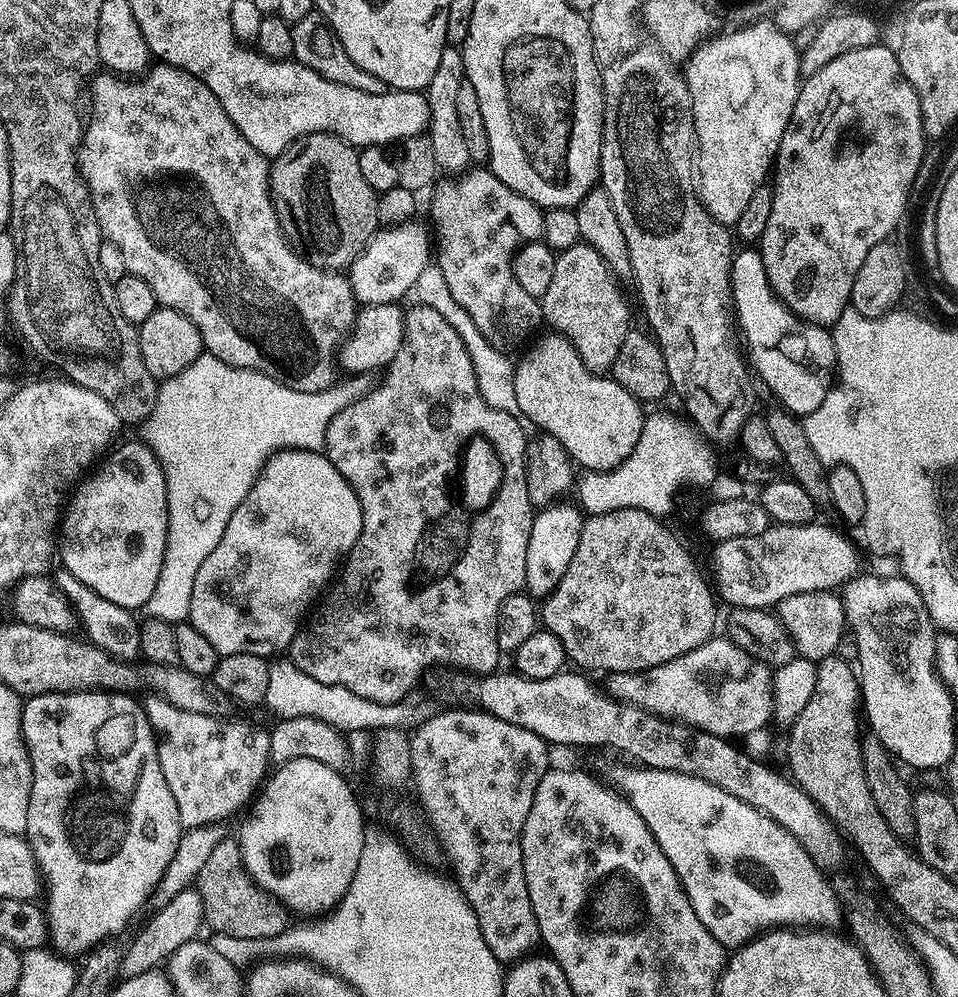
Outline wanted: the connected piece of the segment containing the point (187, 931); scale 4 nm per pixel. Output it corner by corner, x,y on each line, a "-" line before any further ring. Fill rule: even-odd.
195,887
182,890
182,894
174,894
174,898
166,902
166,906
156,908
153,913
153,916
137,930
136,937
128,945
123,945
118,965
120,980
129,980
138,974
157,971
171,958
174,950
178,950
178,946
197,939
201,935
200,928
205,927
204,907

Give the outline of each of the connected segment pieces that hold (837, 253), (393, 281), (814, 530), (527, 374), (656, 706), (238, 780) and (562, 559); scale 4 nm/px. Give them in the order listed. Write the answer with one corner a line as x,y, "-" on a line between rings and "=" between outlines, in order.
878,43
874,46
866,46
862,50
850,50
850,54
842,54
842,58
834,58
834,62
822,66
818,74
807,77
799,85
796,101
792,107
792,116
788,120
776,151
774,175
771,177
773,180
770,180
772,190
770,218
766,222
766,230
762,238
758,241
758,251
762,258
764,273
773,292
795,316
810,324
831,326
849,307
858,266
862,266
866,254
870,254
873,246
885,243
891,237
888,235
899,226
900,219
904,216
904,207
908,204
908,191
911,190
912,183
920,172
920,163
924,164
926,160
926,137
920,114
920,99
902,74
899,55
893,49
891,52
884,47
883,43
=
416,222
399,226
388,226
377,231
369,240
363,252
352,261
347,273
348,281
352,283
352,293
361,305
393,304
400,302
404,295
411,293
418,282
418,273
430,262
430,232
427,227
419,228
=
813,522
811,524
799,524
798,526
790,526
789,524
773,523
760,534
753,536
730,538
728,541
717,543
712,549
712,576
715,591
718,593
719,599
728,603
732,608
767,608
779,604
782,598
786,598
790,594
806,594
807,592
831,592
839,589
848,583
853,576
857,575
856,568
856,552
852,549
852,544
839,532
836,528
831,528
828,524
820,524
821,522
=
547,334
524,357
520,364
514,368
514,394
518,398
518,410
529,425
537,424
542,431
551,439
577,465
581,464
581,469
590,472
609,472
611,468
617,468
638,446
638,438
642,434
642,426
646,415
645,409
642,410
641,401
635,400
618,382
604,374
592,372
578,358
578,350
559,334
=
713,638
708,640
702,646
698,646
694,650
690,650
686,654
682,654
678,658
674,658
670,662
666,662
662,666
654,666
645,672
613,672
607,677
608,686
606,692
615,700
620,700
623,704
633,704
646,712
652,712
656,716
665,716
668,720
678,720
681,724
690,724
693,728
709,732
715,736
725,738
737,738
736,736
748,736
751,732
756,732
763,726
772,715
772,683
770,681
770,669
767,664
758,662
750,654
746,654
746,650
738,650
738,646
734,646
726,638
=
155,694
147,698
143,701
144,713
156,734
166,786
178,802
181,829
224,824
239,808
247,809
270,772
269,729
224,716
190,714
190,710
178,710
=
557,502
541,508
532,517
530,542
526,546
526,578
524,588
527,595
533,598
547,598
562,582
562,574
570,566
574,558
574,550
578,550
578,538
582,538
585,513
575,503

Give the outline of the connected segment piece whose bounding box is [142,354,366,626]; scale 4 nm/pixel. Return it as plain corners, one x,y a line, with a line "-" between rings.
201,354
186,370
174,374
156,389
156,401
148,413
144,424
143,443
152,449
164,471
166,478
166,498
168,499
168,533
166,534
166,554
162,558
162,574
158,574
158,586
150,594
150,602
142,609
145,617
161,620
179,626
188,620
190,614
190,593
194,590
194,574
198,566
206,562
206,557
222,538
226,522
238,510
242,498
250,494
256,477
264,468
265,461
281,448
305,448
307,452
318,452
324,447
326,426
338,414
366,391
365,377
349,375
341,382
321,392
290,390
274,378
261,372
235,368
218,358

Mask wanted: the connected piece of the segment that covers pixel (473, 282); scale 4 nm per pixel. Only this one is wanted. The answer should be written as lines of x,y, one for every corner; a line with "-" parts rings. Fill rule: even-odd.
472,166
469,172
462,173
457,180
442,185
432,200
434,263
442,270
446,286
450,286
450,294
454,294
454,302
458,302
462,310
466,310
466,314
474,322
474,326
478,326
482,338
486,338
490,346
513,350
512,348
518,347
539,324
542,324
541,301
526,294
526,290
518,286
518,278
514,278
512,260
525,244
541,239
543,221
544,212
539,204
510,190
510,186
502,183
484,166

